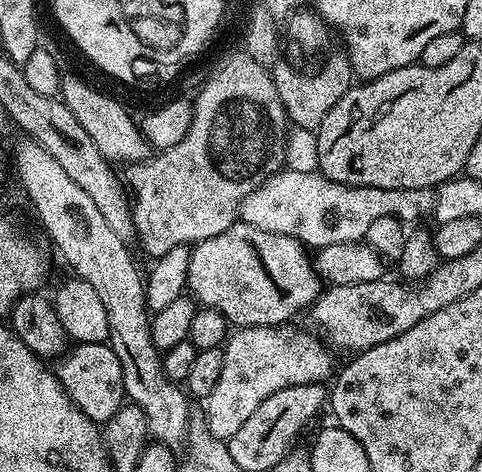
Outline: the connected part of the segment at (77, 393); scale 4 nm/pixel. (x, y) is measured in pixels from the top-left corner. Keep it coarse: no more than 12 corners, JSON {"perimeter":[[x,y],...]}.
{"perimeter":[[80,342],[53,373],[71,403],[102,424],[124,405],[121,360]]}

